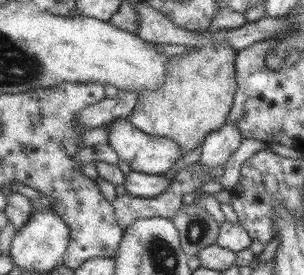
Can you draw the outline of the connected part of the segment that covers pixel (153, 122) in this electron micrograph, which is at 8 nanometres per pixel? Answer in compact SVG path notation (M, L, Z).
M206 42L203 46L197 48L188 48L183 54L171 57L165 63L165 76L163 84L160 84L155 90L142 90L137 93L137 102L134 104L134 107L130 110L130 113L125 117L125 120L128 123L131 123L135 128L139 128L140 131L143 131L145 134L151 136L166 136L168 139L174 140L183 151L183 155L187 151L190 151L197 145L203 142L203 139L207 137L211 131L218 129L227 121L227 115L231 111L231 107L234 102L234 93L237 89L237 81L235 75L235 49L226 42Z

